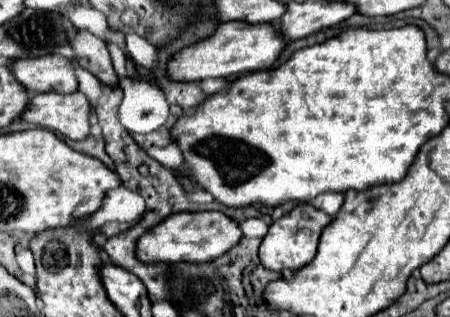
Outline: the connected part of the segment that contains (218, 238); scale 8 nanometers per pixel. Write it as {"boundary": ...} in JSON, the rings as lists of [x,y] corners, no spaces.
{"boundary":[[[178,212],[170,214],[164,222],[152,226],[148,234],[136,240],[136,258],[142,264],[178,264],[178,262],[212,262],[226,254],[238,240],[242,232],[238,222],[222,212]]]}

